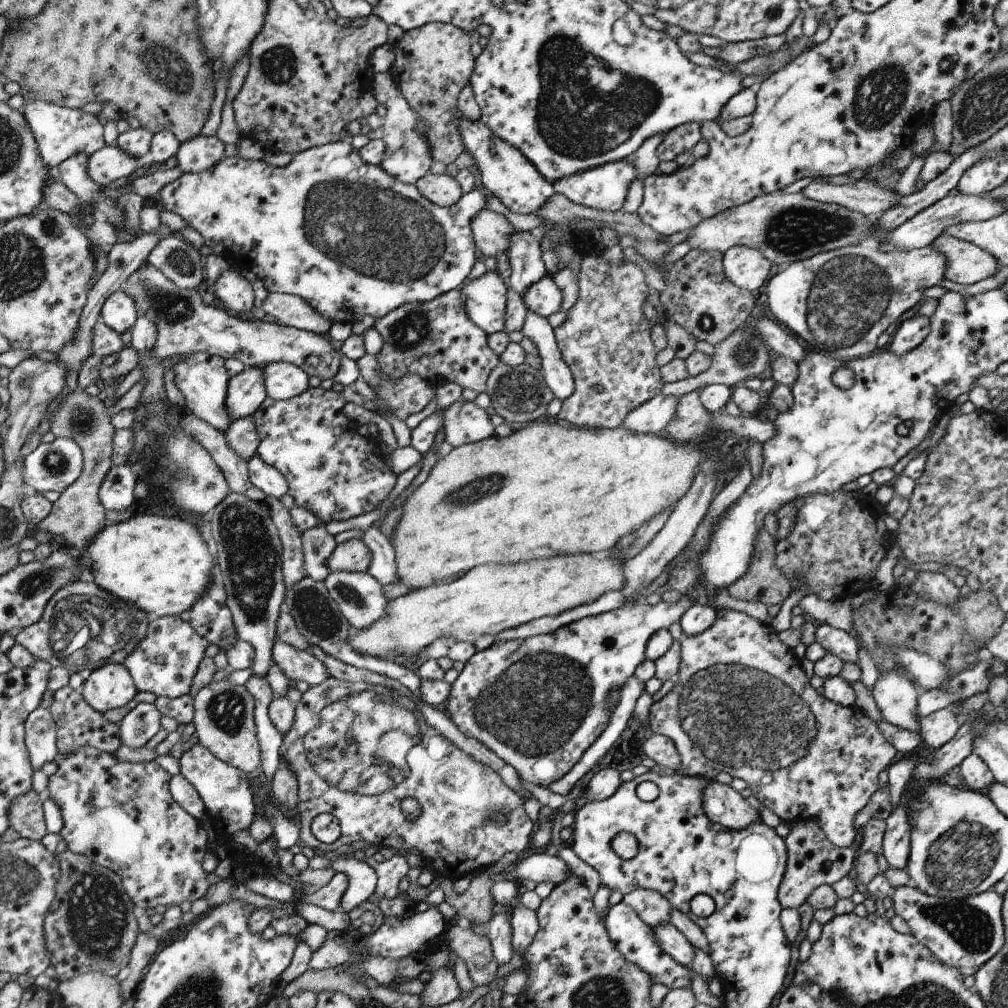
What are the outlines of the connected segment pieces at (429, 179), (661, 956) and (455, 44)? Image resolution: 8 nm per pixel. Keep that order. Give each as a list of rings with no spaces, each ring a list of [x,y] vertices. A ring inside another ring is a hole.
[[[428,172],[414,185],[430,202],[439,207],[455,205],[463,195],[459,182],[445,173],[437,175]]]
[[[620,901],[606,910],[606,928],[611,941],[622,956],[646,972],[652,984],[661,984],[672,990],[691,988],[695,972],[690,966],[676,962],[672,956],[661,949],[653,928],[648,926],[626,902]]]
[[[440,22],[426,23],[420,28],[405,31],[400,42],[394,46],[395,59],[388,75],[394,80],[418,118],[424,119],[429,126],[429,131],[425,137],[434,162],[442,162],[442,164],[448,165],[454,162],[465,150],[457,127],[457,106],[460,92],[469,84],[476,66],[476,59],[470,51],[470,46],[470,36],[466,30],[454,26],[453,23]]]

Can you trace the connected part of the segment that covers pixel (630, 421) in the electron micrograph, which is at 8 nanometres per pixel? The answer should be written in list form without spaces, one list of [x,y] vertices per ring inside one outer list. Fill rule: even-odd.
[[[658,395],[631,410],[622,426],[635,433],[660,434],[676,412],[678,397]]]

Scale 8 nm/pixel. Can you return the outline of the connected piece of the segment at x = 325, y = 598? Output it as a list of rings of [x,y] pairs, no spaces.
[[[308,575],[302,577],[297,583],[290,585],[285,589],[285,602],[283,608],[294,619],[300,634],[306,638],[311,647],[318,647],[326,654],[345,662],[347,665],[355,666],[359,669],[368,669],[369,671],[381,674],[382,676],[398,681],[403,687],[406,687],[416,698],[421,698],[421,678],[416,671],[408,669],[408,665],[400,665],[396,662],[382,660],[378,657],[361,655],[348,644],[350,623],[344,618],[338,608],[335,600],[332,600],[325,581],[318,582]]]

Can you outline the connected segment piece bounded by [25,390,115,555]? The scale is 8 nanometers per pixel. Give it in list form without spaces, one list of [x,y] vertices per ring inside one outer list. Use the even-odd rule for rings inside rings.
[[[76,390],[74,393],[67,393],[58,410],[54,412],[51,431],[56,437],[73,438],[81,446],[84,451],[84,472],[53,502],[50,514],[35,528],[28,530],[25,537],[32,537],[39,530],[44,530],[54,536],[62,536],[70,547],[77,548],[84,555],[107,524],[100,488],[112,468],[110,456],[114,452],[114,426],[110,424],[110,416],[106,414],[106,408],[98,397],[89,395],[85,390]]]

